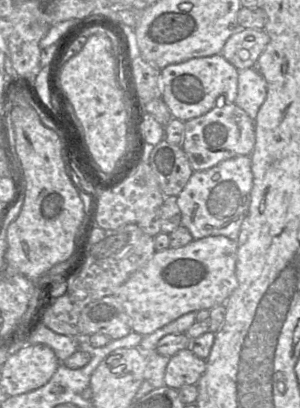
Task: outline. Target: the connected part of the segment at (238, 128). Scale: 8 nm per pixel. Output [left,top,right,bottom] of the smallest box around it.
[180,103,255,171]

